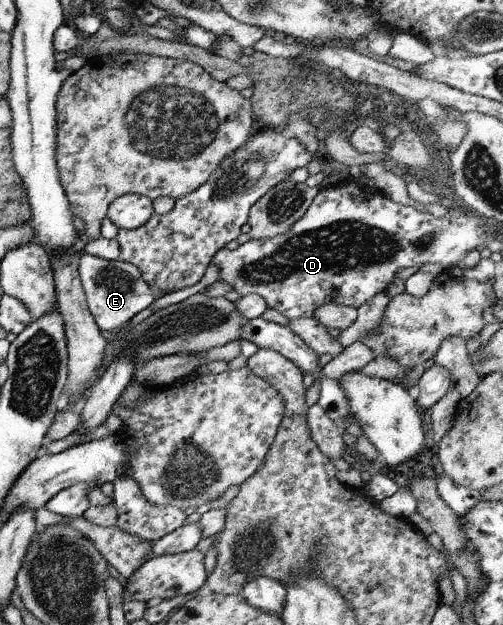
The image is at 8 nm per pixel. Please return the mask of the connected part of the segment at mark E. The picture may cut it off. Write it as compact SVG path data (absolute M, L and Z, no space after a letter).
M81 252L77 271L88 310L102 334L105 331L107 334L112 334L110 330L118 328L120 324L130 320L134 314L138 314L156 298L165 294L146 284L142 280L140 271L120 258L109 261Z

